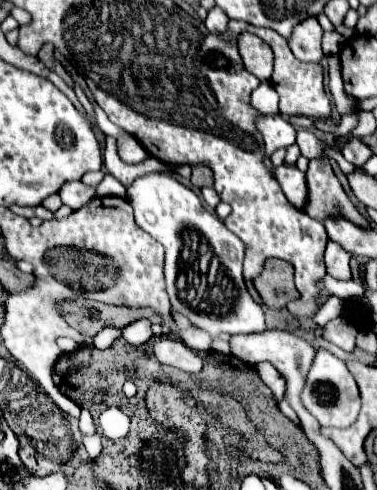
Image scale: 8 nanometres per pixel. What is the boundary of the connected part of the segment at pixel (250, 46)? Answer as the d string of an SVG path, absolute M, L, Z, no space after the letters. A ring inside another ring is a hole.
M243 34L239 42L239 52L243 56L245 68L255 74L261 82L269 82L271 72L273 72L273 54L265 42L261 42L253 34Z

